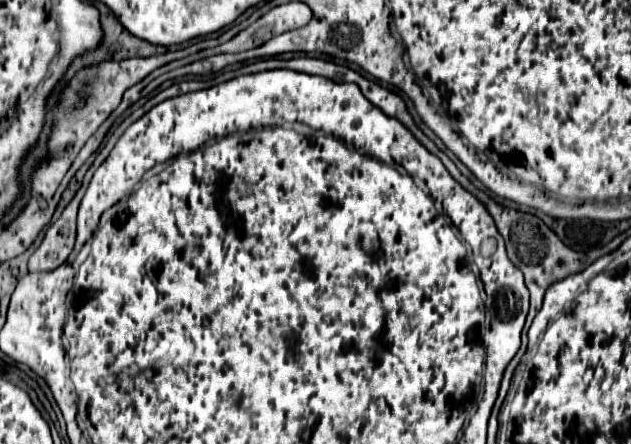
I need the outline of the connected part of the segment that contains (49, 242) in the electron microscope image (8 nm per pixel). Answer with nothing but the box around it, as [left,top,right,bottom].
[29,194,79,272]

